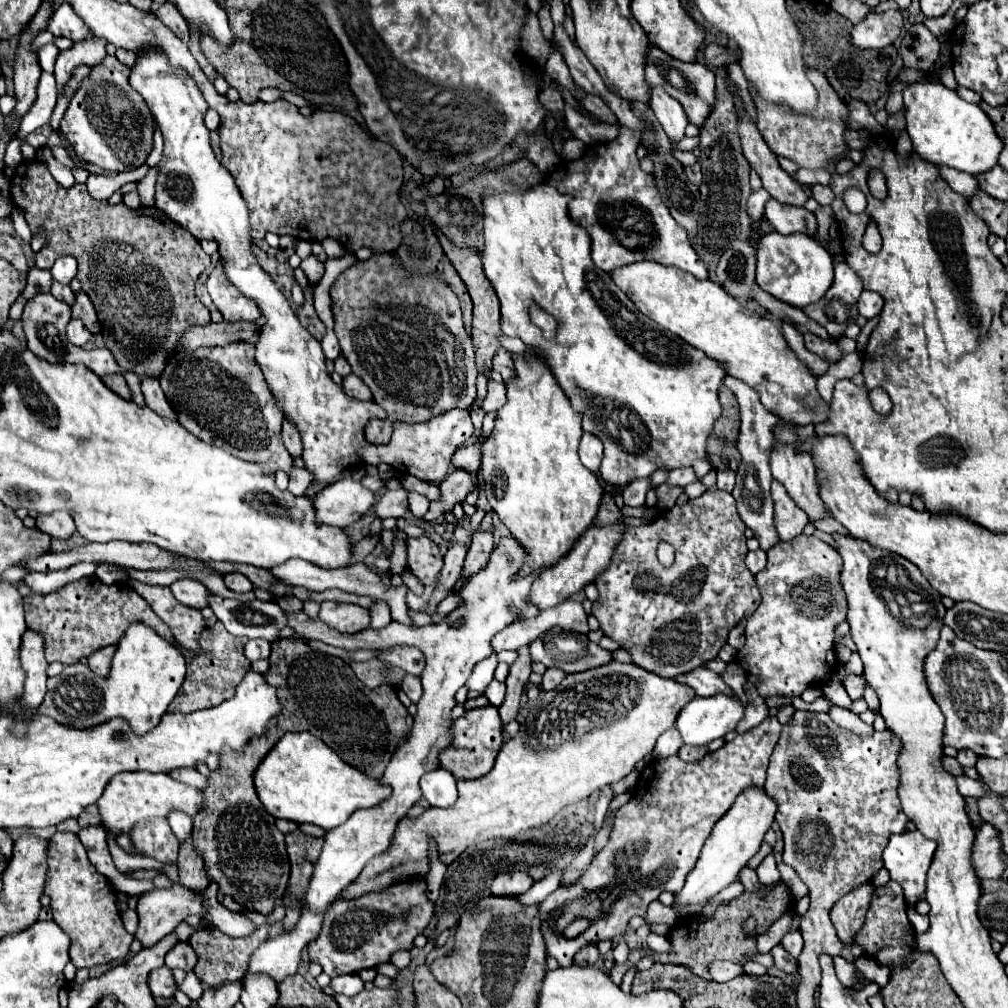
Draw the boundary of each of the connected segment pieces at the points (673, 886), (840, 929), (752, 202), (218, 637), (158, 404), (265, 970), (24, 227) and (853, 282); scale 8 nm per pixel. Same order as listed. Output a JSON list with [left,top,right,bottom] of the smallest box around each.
[[538,716,782,966],[830,880,876,944],[746,188,770,222],[168,622,250,712],[140,376,176,420],[244,536,544,984],[11,206,32,244],[826,262,864,316]]

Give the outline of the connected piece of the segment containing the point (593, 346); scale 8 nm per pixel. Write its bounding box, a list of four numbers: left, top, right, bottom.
[482,182,726,486]

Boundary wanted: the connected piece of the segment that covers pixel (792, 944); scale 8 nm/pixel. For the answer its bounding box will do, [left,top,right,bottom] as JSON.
[782,930,802,960]

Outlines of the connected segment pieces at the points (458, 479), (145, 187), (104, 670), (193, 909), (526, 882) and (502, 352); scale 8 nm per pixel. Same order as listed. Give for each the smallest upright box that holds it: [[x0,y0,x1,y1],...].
[[424,470,476,522],[137,168,158,206],[88,646,116,678],[136,882,256,948],[492,872,534,896],[492,346,514,380]]

